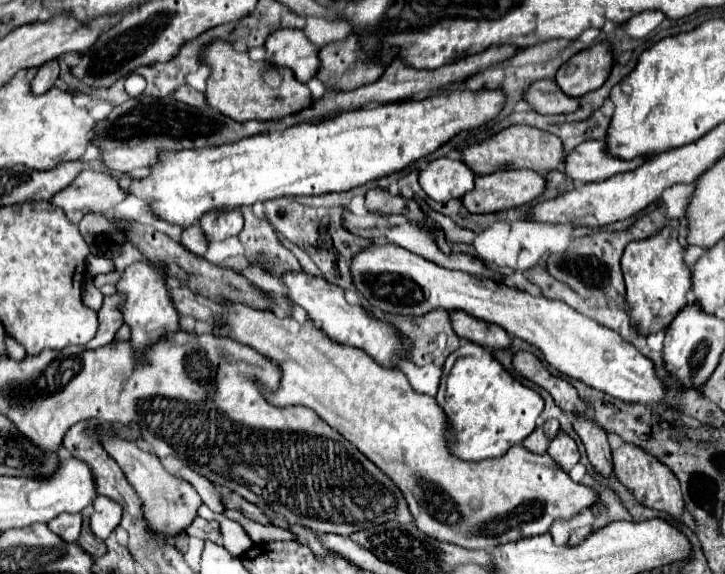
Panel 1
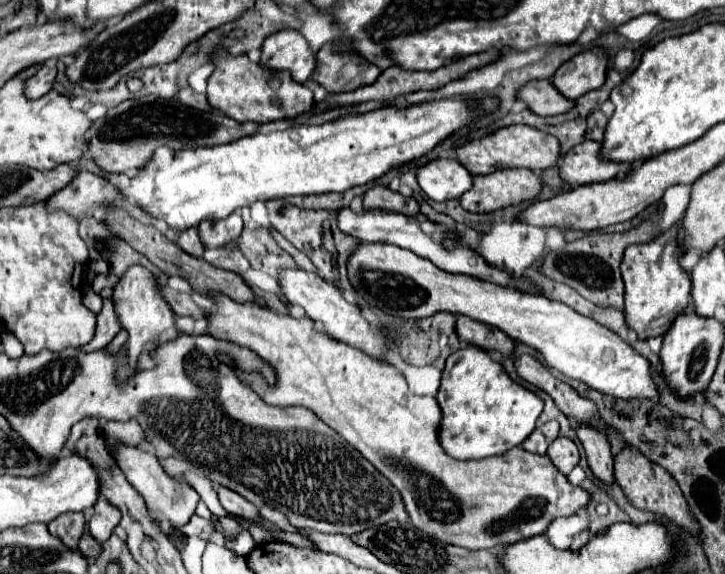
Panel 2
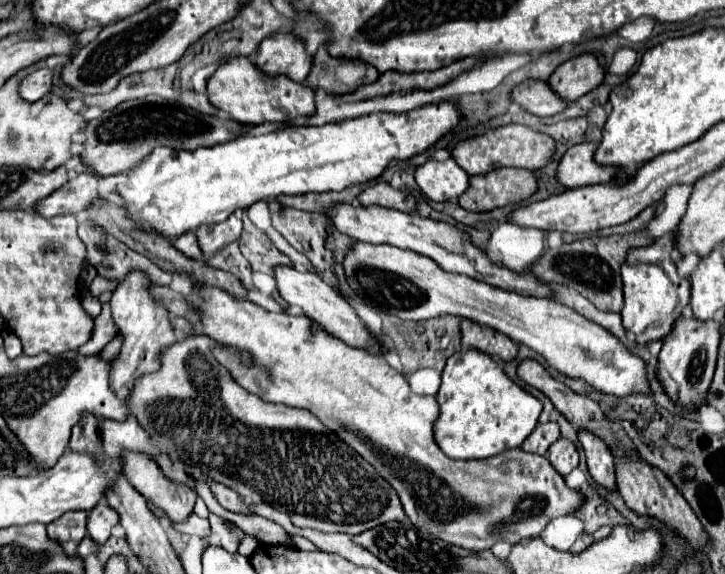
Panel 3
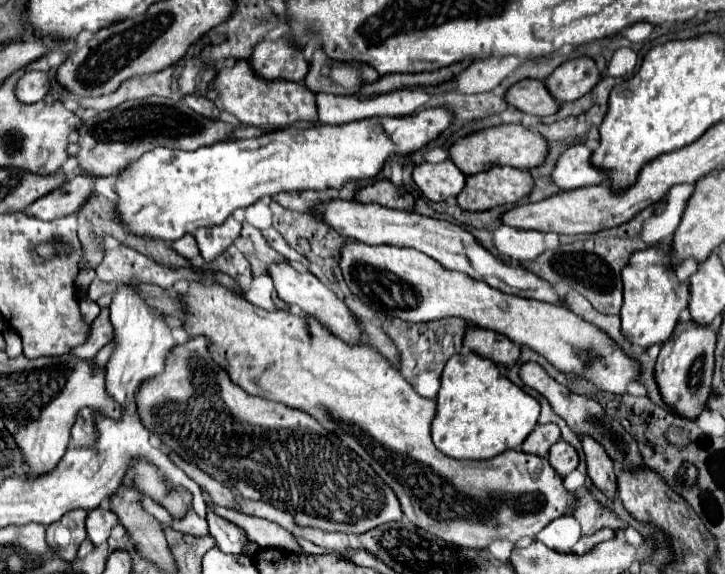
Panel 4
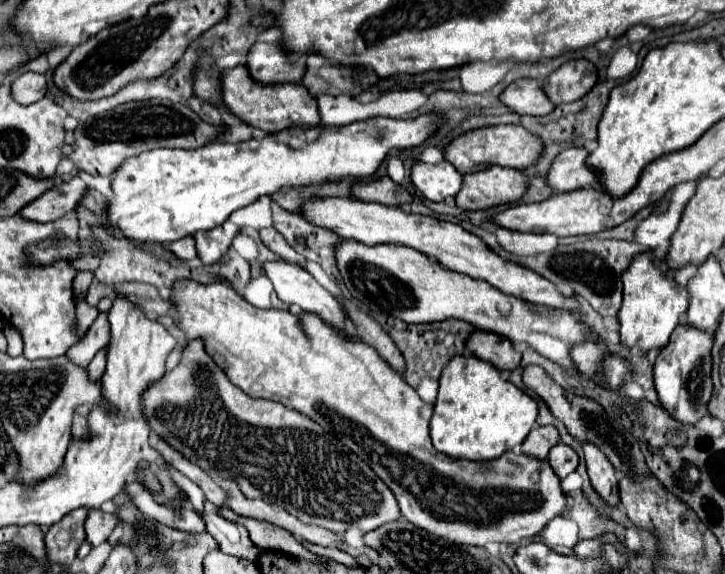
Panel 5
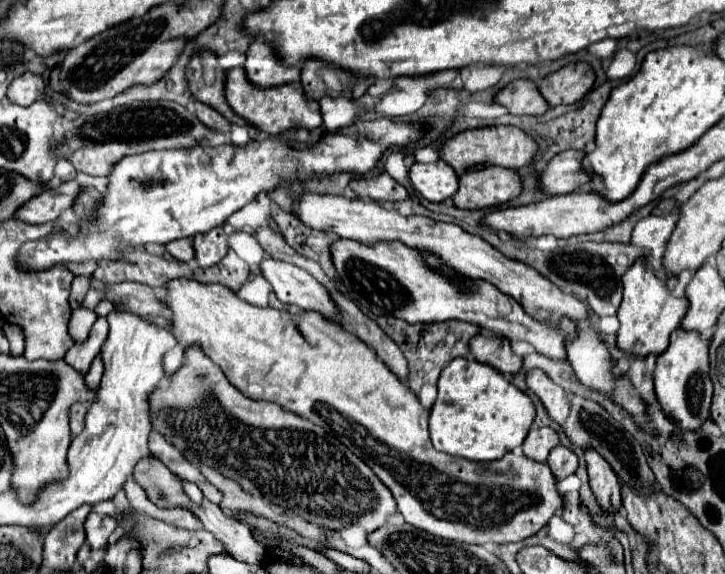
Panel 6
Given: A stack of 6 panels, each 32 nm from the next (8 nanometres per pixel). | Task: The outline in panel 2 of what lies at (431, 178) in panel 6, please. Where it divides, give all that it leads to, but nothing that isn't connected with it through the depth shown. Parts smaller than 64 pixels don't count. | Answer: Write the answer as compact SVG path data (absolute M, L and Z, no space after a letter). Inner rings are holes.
M452 158L430 160L428 164L420 166L416 180L424 194L434 202L460 198L466 190L472 188L472 174L468 174L468 170Z

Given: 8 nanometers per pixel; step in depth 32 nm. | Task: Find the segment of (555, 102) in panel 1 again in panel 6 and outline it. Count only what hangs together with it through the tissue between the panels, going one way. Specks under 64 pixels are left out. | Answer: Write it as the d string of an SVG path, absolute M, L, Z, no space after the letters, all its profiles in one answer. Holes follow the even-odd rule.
M512 80L494 96L494 102L502 104L510 114L538 116L550 108L532 80Z

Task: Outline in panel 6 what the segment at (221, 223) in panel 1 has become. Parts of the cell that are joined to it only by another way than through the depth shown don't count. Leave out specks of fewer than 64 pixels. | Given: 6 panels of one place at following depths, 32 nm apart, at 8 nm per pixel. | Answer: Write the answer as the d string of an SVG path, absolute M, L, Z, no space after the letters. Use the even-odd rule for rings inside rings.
M222 224L220 228L214 228L212 232L194 236L192 248L196 252L194 258L196 258L200 268L214 266L214 264L218 264L226 256L226 252L228 252L226 236L232 234L232 232L234 232L234 228L230 224Z

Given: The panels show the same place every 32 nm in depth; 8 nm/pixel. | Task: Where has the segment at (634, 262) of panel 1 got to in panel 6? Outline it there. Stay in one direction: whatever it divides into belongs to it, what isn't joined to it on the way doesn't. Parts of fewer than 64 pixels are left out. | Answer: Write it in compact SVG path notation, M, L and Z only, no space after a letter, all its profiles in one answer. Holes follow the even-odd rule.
M636 260L636 264L622 276L624 284L624 300L618 308L620 328L616 332L616 346L622 352L646 358L650 354L660 356L668 348L670 334L680 326L688 304L684 296L676 298L664 280L658 280L652 270L646 270L644 260Z

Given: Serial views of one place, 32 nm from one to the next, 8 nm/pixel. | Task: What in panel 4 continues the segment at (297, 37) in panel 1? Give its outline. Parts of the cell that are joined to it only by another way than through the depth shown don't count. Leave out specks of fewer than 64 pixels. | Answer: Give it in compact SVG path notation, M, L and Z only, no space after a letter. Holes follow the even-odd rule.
M280 38L276 42L258 42L248 58L252 70L262 80L292 80L302 82L308 72L308 62L302 50Z

